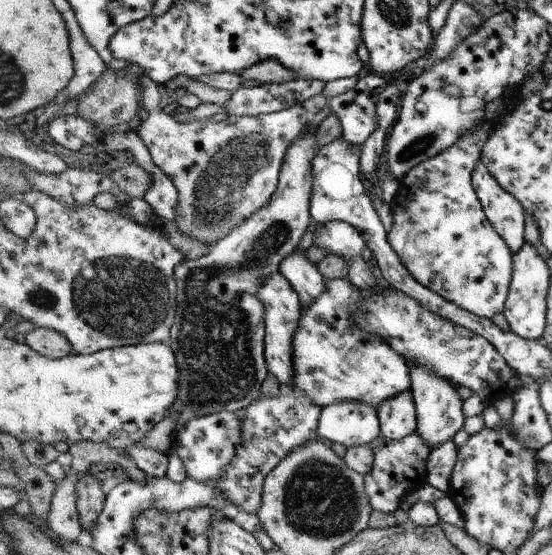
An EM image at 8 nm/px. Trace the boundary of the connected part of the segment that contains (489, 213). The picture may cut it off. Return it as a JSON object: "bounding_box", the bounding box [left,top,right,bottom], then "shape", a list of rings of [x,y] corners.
{"bounding_box":[472,162,524,254],"shape":[[[478,162],[472,175],[472,184],[477,198],[496,233],[504,240],[512,254],[524,246],[524,208],[508,191],[504,191],[497,180]]]}

